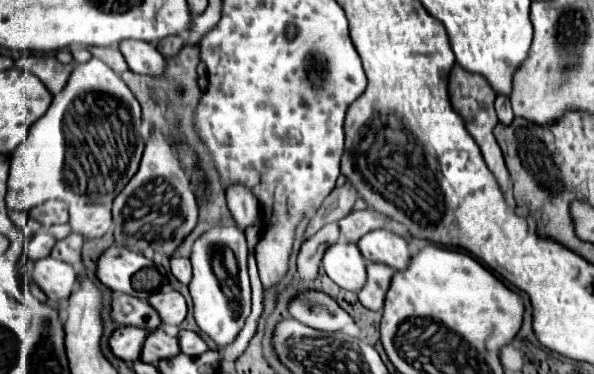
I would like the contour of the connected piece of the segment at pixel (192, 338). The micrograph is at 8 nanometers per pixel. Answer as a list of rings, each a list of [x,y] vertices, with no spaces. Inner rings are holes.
[[[180,331],[178,333],[178,341],[180,341],[180,351],[186,353],[186,355],[202,355],[204,351],[208,351],[208,345],[202,341],[202,337],[194,331]]]

